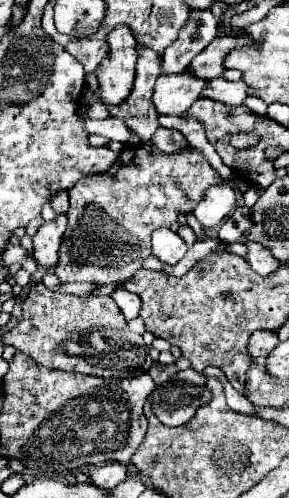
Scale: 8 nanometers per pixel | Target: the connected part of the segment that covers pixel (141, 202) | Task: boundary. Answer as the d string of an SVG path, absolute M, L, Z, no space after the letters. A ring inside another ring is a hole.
M153 142L125 148L113 168L103 174L85 176L69 190L69 226L55 274L61 282L123 286L149 256L151 232L161 226L177 232L177 216L191 212L205 194L205 188L219 182L219 174L195 148L183 148L173 154L161 152Z

